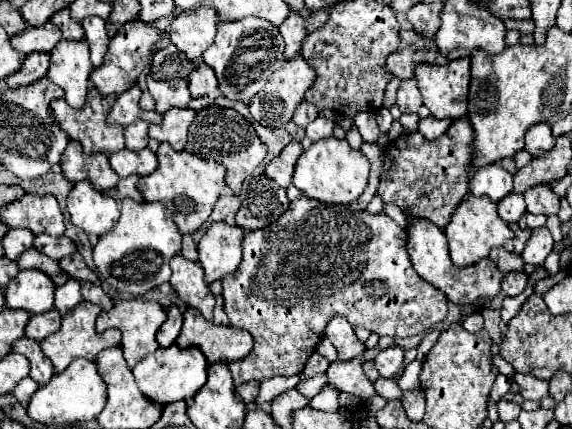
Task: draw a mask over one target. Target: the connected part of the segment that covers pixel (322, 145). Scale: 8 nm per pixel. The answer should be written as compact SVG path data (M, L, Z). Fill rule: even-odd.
M318 115L306 127L306 139L310 139L312 145L300 155L292 183L310 199L318 199L322 203L346 205L346 203L356 201L364 193L364 189L368 185L370 163L368 163L366 155L360 149L352 149L346 139L330 137L332 127L334 127L334 121L330 121L322 115Z

